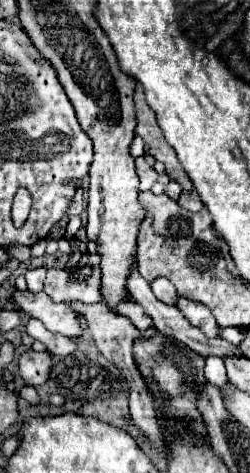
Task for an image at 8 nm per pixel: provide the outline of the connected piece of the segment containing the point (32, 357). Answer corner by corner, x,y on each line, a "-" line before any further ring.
27,350
19,356
19,376
27,386
41,386
49,378
51,358
47,352

